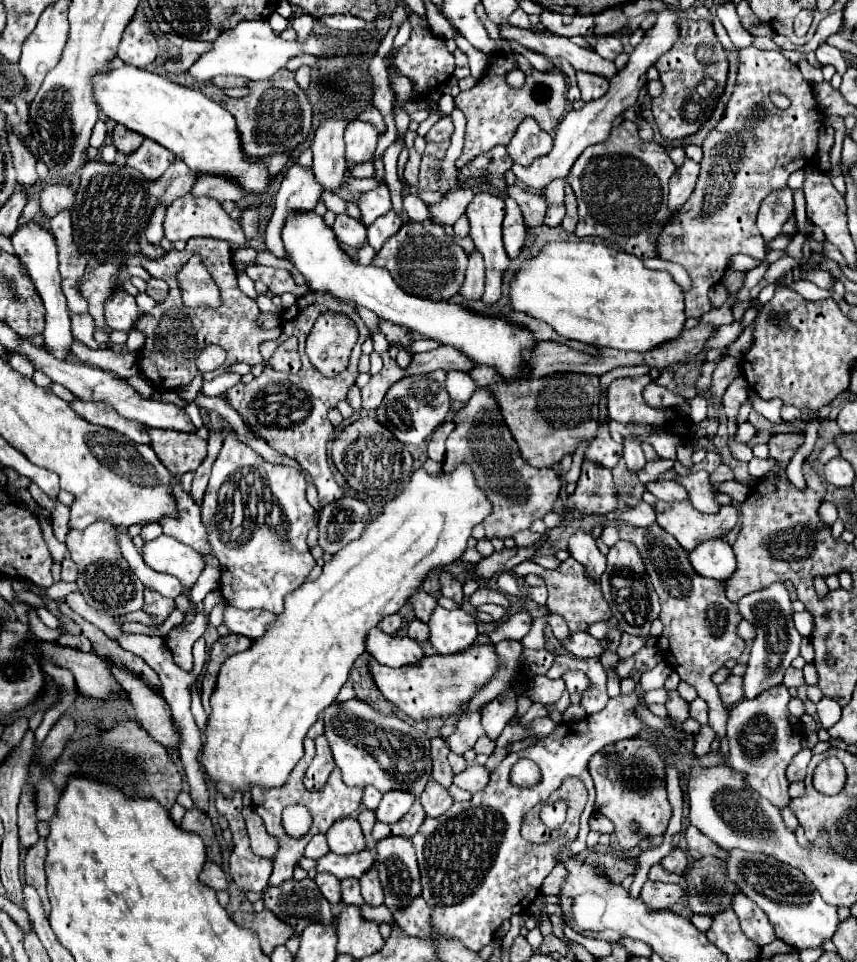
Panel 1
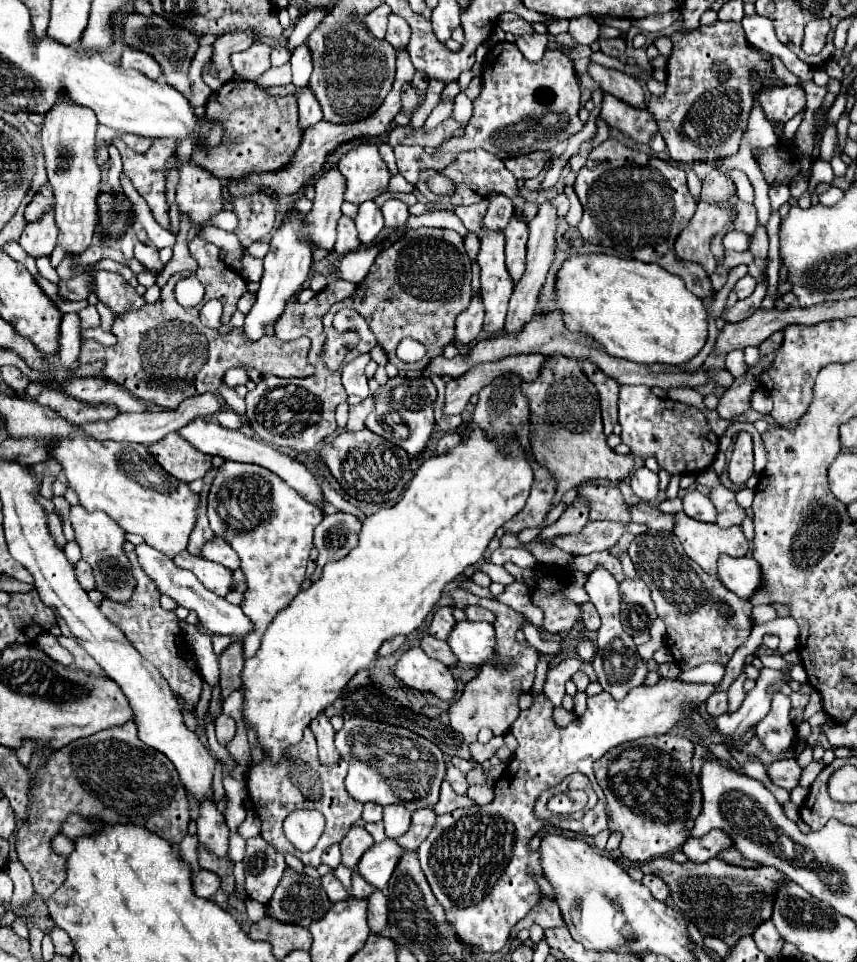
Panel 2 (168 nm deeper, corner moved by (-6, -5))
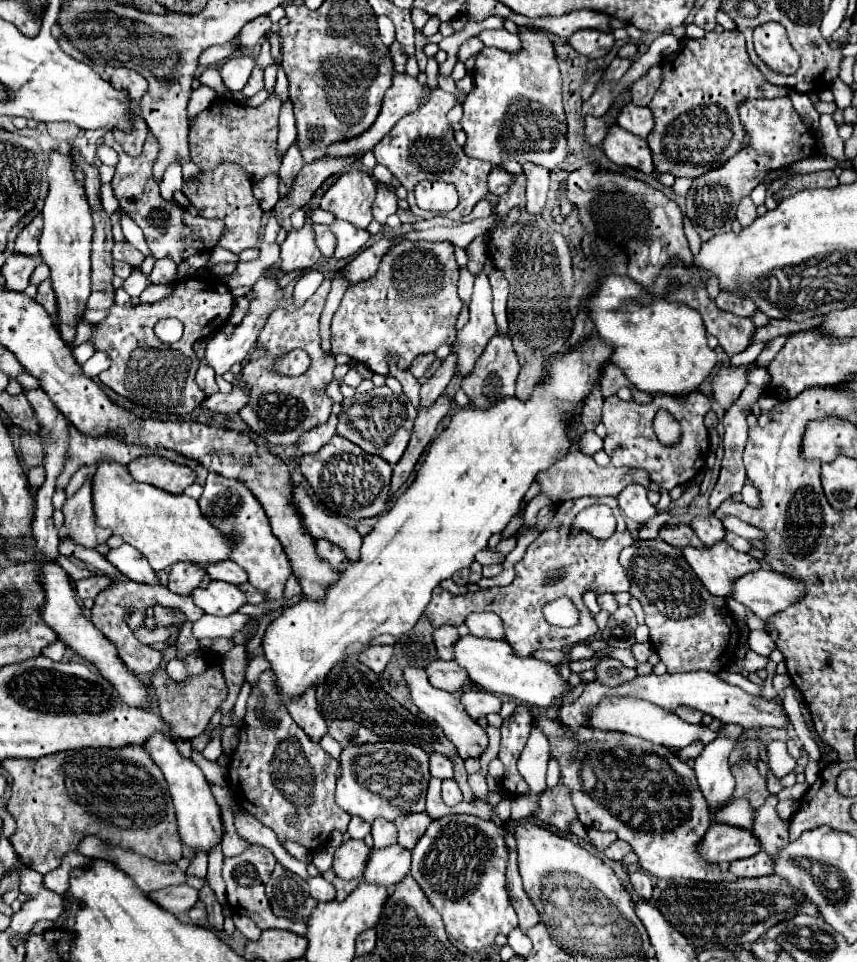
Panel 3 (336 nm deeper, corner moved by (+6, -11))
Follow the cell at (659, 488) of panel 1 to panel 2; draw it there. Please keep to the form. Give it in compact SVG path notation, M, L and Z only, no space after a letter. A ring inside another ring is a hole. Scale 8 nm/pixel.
M687 490L687 494L683 496L683 512L701 522L715 522L717 516L711 500L699 490Z

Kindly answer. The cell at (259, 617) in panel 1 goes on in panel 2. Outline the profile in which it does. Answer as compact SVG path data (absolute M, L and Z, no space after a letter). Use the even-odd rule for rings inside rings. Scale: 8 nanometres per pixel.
M141 544L135 548L137 556L139 556L139 564L141 568L147 572L147 576L157 584L157 588L171 596L177 604L189 608L189 610L195 610L197 616L199 616L199 622L201 626L205 626L207 632L217 632L217 634L227 634L227 636L239 636L243 638L245 634L251 634L253 632L253 622L249 622L249 618L245 618L243 610L235 604L229 604L225 598L205 590L201 586L201 582L195 578L195 574L191 570L185 570L185 568L177 568L173 564L171 558L167 558L165 554L157 552L155 548L151 548L149 544Z

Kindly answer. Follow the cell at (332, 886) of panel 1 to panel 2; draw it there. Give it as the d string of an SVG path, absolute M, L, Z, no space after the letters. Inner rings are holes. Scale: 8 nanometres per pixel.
M333 872L325 874L325 876L321 878L321 884L323 884L323 888L325 888L325 892L327 892L327 896L329 896L331 902L341 902L341 900L347 898L345 888L341 886L341 882L335 878Z

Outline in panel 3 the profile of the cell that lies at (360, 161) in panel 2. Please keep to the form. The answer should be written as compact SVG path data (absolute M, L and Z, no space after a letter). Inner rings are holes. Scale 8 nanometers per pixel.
M359 170L345 172L323 194L321 208L331 212L337 220L351 222L357 228L367 228L373 220L371 204L375 200L375 180Z

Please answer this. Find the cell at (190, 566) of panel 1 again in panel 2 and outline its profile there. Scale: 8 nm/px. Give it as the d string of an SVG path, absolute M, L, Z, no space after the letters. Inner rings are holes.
M187 550L177 554L177 558L173 558L173 564L191 570L197 576L197 580L207 590L213 590L217 596L225 596L231 590L231 572L221 564L209 562L201 556L193 556Z

